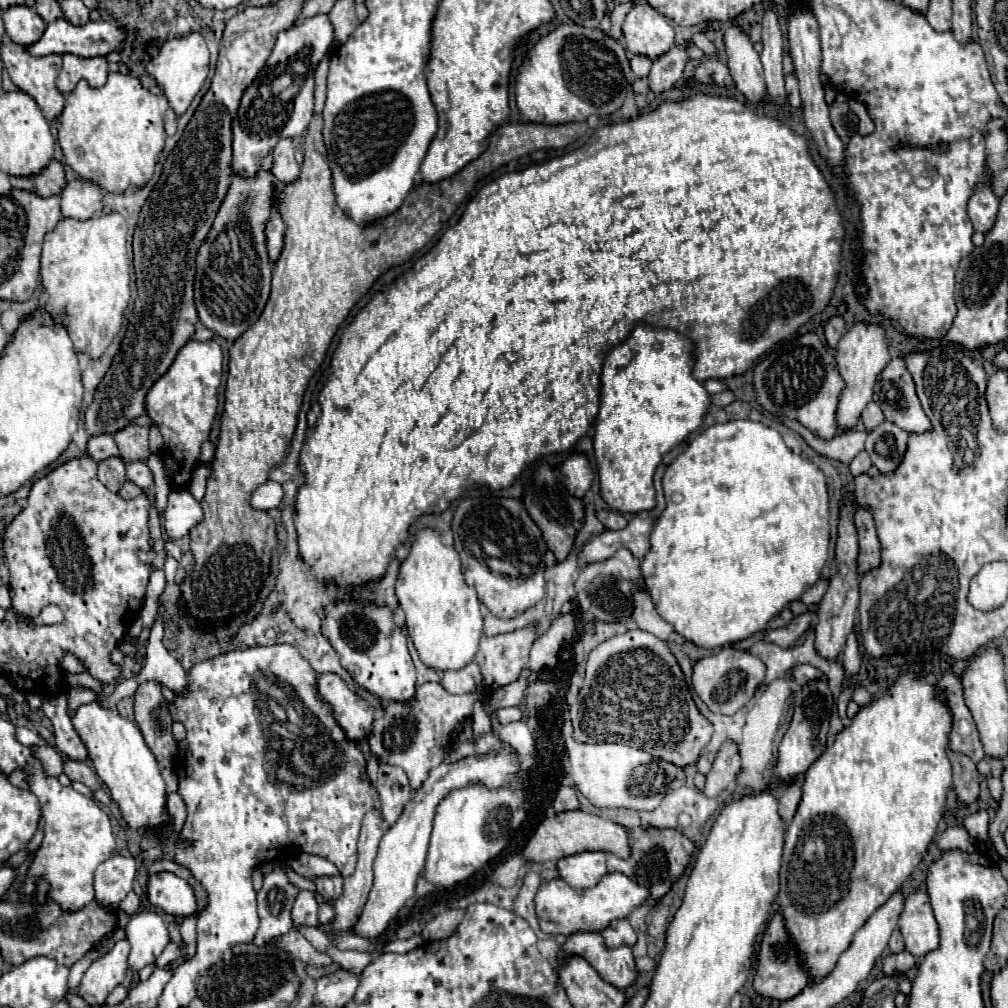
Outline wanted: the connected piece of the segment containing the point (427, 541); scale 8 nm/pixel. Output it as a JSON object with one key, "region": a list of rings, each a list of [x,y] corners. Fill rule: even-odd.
{"region":[[[422,529],[412,543],[410,555],[400,567],[396,595],[406,613],[408,635],[420,661],[436,671],[458,671],[478,653],[484,617],[490,609],[476,597],[476,591],[464,583],[458,553],[440,541],[434,529]]]}

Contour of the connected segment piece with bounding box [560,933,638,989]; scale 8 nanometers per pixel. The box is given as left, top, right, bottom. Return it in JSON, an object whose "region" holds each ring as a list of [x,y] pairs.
{"region":[[[576,933],[570,935],[560,951],[560,957],[570,955],[584,957],[606,983],[614,983],[616,989],[626,989],[636,981],[636,965],[630,947],[606,949],[600,933]]]}

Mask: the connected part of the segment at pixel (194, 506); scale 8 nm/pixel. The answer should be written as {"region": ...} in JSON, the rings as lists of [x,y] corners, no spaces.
{"region":[[[172,489],[168,507],[164,511],[164,529],[168,537],[180,539],[190,533],[194,525],[202,521],[200,501],[190,495],[188,489]]]}

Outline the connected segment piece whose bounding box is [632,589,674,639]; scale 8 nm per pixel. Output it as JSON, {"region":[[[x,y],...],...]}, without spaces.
{"region":[[[636,589],[636,593],[632,593],[632,597],[634,597],[632,617],[634,617],[636,625],[642,631],[648,631],[660,639],[668,639],[674,629],[656,613],[656,607],[650,599],[650,593],[646,589]]]}

